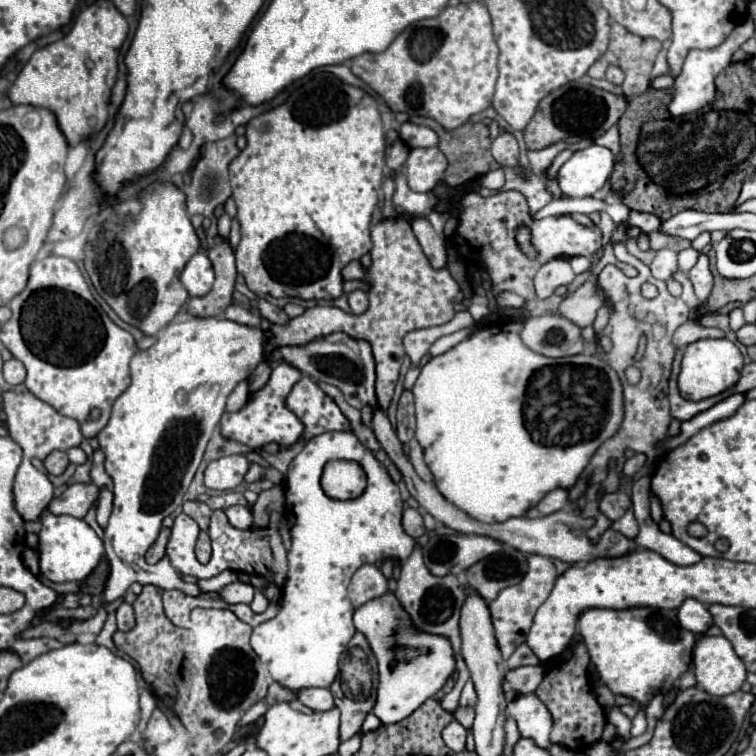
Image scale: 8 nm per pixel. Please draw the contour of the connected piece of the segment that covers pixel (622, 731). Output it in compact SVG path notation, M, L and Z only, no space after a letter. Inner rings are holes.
M612 706L612 708L610 708L608 720L616 726L616 734L618 734L620 738L624 738L624 740L630 738L630 724L632 724L632 720L630 720L628 716L624 716L618 706Z

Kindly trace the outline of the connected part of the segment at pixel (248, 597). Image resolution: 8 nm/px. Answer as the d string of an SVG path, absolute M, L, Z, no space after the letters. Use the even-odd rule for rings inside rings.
M234 582L234 584L228 584L224 590L220 590L220 594L228 604L238 604L238 602L250 604L254 598L254 588L244 582Z

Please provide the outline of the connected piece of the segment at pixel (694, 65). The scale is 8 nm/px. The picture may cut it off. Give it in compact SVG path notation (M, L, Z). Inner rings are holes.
M748 18L746 22L738 24L738 26L732 30L730 38L728 38L722 46L718 46L718 48L714 48L714 50L690 50L690 54L686 56L686 60L684 60L684 64L682 64L680 74L676 76L674 94L672 94L672 100L670 100L670 104L668 104L668 112L670 112L674 118L678 118L678 116L686 116L686 114L698 112L698 110L702 110L704 106L712 104L712 102L718 98L718 90L716 90L716 84L714 84L716 76L730 64L732 54L734 54L752 34L754 34L754 22Z

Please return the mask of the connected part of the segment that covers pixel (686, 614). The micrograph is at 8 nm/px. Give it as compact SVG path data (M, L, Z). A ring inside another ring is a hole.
M688 598L680 608L678 608L678 622L682 628L694 632L694 634L704 634L714 622L712 622L712 614L710 610L694 600L694 598Z

